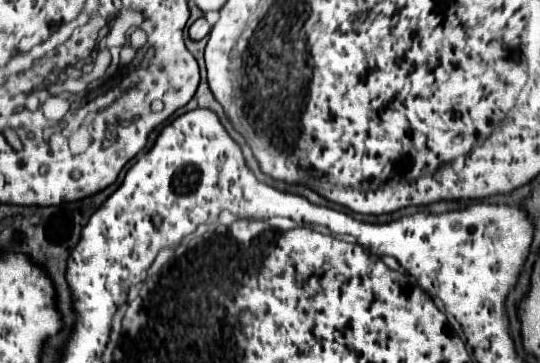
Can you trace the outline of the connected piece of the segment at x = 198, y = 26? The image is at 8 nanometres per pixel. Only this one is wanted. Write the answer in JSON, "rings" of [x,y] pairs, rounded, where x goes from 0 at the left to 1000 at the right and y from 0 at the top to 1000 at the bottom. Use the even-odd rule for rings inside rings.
{"rings":[[[376,44],[350,72],[350,105],[354,105],[354,110],[372,110],[372,105],[380,105],[387,88],[391,88],[391,66],[387,66]]]}

